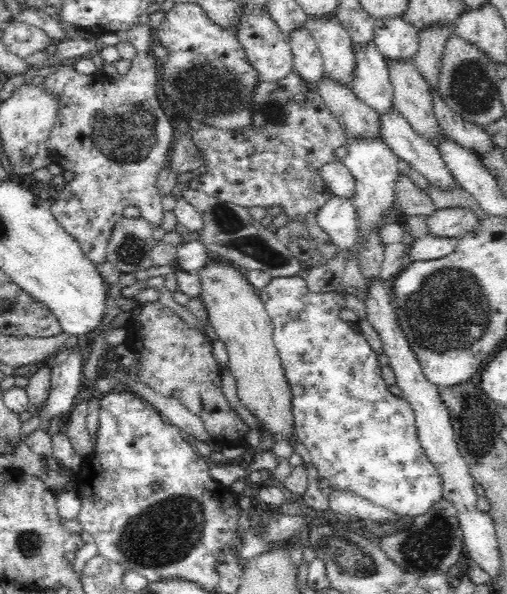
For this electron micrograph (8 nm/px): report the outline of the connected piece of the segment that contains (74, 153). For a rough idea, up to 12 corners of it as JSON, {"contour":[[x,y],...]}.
{"contour":[[149,25],[121,78],[58,65],[52,214],[108,261],[124,208],[152,228],[177,134]]}

